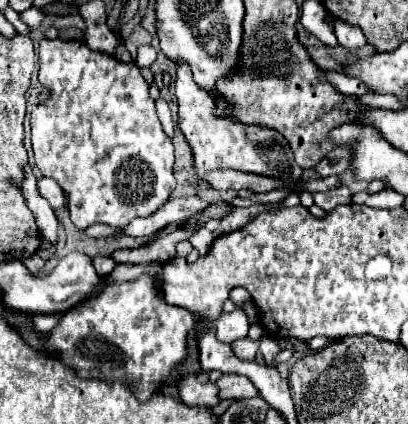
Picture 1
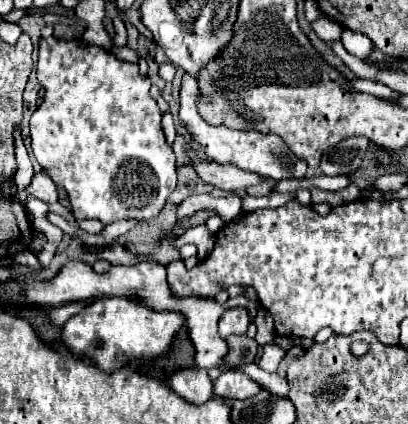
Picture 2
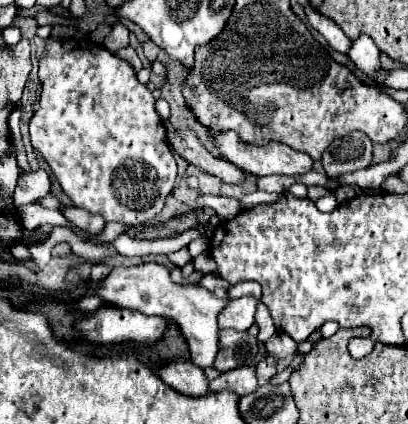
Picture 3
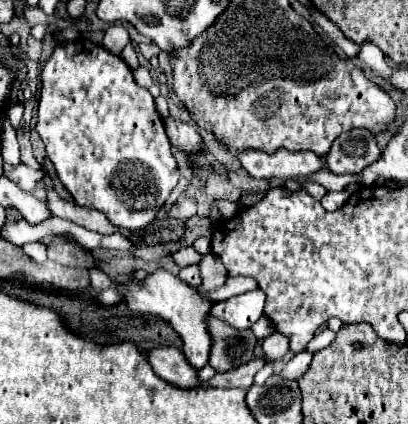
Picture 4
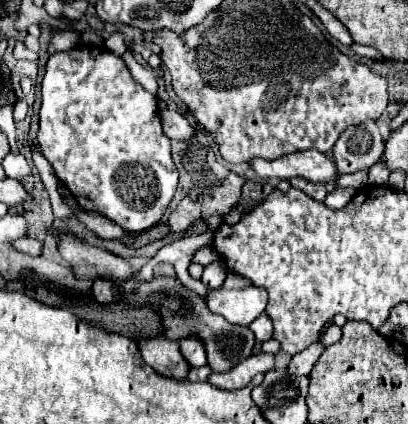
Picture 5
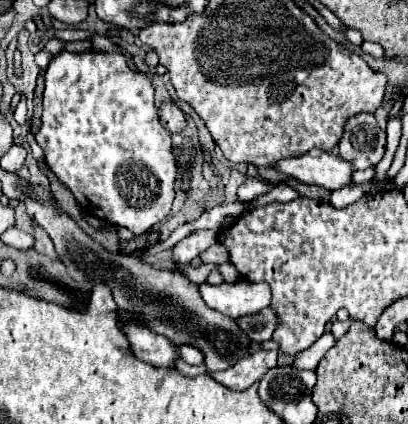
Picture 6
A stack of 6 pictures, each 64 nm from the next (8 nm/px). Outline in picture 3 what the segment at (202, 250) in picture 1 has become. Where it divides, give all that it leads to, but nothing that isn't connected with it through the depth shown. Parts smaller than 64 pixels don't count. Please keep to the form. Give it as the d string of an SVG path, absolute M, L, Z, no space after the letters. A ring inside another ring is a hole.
M194 228L186 230L184 234L176 236L176 238L164 238L164 240L132 240L126 234L120 234L120 238L116 238L112 242L114 250L122 256L146 256L146 254L170 254L174 250L180 250L182 246L190 244L192 240L200 238L202 234Z

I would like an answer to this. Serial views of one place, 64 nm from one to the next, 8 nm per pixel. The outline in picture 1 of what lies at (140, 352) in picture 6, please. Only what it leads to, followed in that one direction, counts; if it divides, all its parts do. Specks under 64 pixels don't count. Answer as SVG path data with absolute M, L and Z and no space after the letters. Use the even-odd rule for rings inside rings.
M208 372L188 374L178 382L180 398L188 406L216 406L218 400L218 388L208 380Z

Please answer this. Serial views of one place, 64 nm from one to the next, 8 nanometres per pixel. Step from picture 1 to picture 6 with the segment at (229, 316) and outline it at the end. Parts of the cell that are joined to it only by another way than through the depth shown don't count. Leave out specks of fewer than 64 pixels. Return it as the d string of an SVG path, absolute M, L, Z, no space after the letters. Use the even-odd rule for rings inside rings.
M238 280L234 284L224 282L220 286L202 282L198 288L200 288L204 302L210 308L214 308L230 318L254 314L254 312L266 308L272 300L272 290L268 288L268 284L262 284L262 282L252 284L248 280Z

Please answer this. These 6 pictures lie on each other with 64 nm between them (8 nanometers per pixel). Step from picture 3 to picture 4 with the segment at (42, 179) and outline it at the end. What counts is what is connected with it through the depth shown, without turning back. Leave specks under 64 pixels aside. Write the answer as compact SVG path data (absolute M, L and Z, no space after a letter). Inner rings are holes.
M20 162L18 166L10 166L10 164L4 164L4 174L12 180L12 182L16 182L20 188L24 188L28 194L32 194L32 190L34 190L34 186L38 184L38 182L42 182L42 170L32 170L32 168L28 168L24 162Z

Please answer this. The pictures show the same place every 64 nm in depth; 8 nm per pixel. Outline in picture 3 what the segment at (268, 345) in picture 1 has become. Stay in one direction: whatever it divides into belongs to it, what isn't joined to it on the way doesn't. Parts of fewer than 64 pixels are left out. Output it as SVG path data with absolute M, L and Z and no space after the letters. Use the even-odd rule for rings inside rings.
M266 356L257 364L256 376L260 386L268 383L269 379L276 374L276 366L271 361L277 361L277 359L271 356Z

